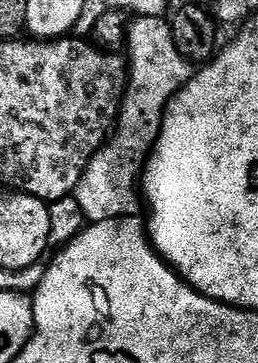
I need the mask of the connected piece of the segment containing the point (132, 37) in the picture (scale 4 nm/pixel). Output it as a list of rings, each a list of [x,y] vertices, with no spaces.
[[[136,16],[128,28],[125,49],[131,52],[131,61],[129,57],[129,76],[125,81],[117,124],[103,148],[95,152],[83,174],[84,186],[99,185],[99,189],[84,188],[84,199],[96,201],[99,205],[111,205],[118,199],[119,193],[115,190],[115,184],[119,181],[115,174],[118,169],[123,169],[123,177],[129,184],[140,184],[143,170],[163,126],[167,105],[193,76],[192,62],[183,56],[170,24],[163,17]]]

